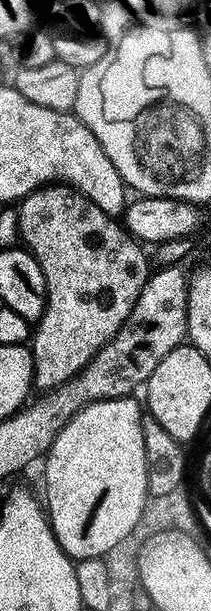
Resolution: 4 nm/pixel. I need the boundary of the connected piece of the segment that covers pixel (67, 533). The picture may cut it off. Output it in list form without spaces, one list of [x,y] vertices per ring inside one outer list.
[[[135,396],[127,397],[111,397],[105,401],[91,401],[88,405],[83,405],[81,409],[74,414],[66,423],[66,427],[62,427],[62,431],[54,439],[54,443],[48,449],[46,456],[43,458],[44,465],[44,493],[46,498],[46,512],[48,519],[52,523],[52,530],[58,539],[58,543],[62,547],[62,551],[77,562],[88,561],[91,557],[96,559],[103,558],[104,554],[110,551],[110,547],[118,547],[118,543],[122,543],[122,539],[126,539],[126,535],[130,535],[130,531],[134,531],[134,527],[138,523],[138,519],[144,510],[144,504],[149,499],[148,484],[146,483],[146,451],[142,443],[142,427],[140,419],[142,416],[142,405],[136,402]]]

